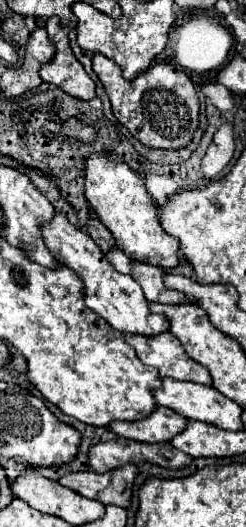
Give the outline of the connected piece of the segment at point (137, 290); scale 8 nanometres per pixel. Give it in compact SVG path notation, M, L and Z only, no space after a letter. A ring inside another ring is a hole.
M55 212L55 216L43 224L41 228L43 240L57 262L69 266L83 282L83 300L85 304L97 312L101 318L105 318L115 330L119 332L131 332L131 334L159 334L169 330L167 318L163 314L151 314L147 308L147 300L143 296L141 286L121 272L117 272L105 258L105 254L99 250L99 246L93 242L93 238L79 228L75 228L61 212Z

